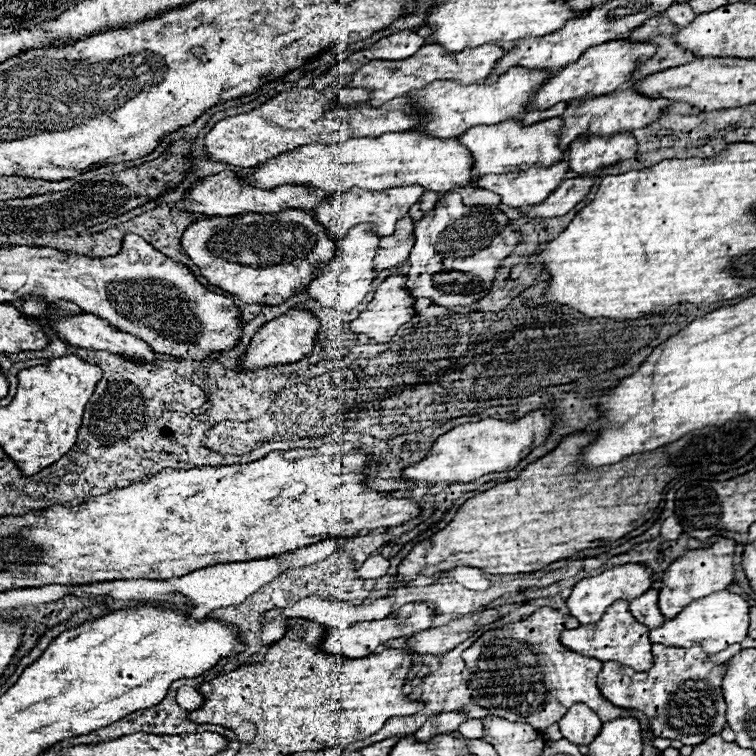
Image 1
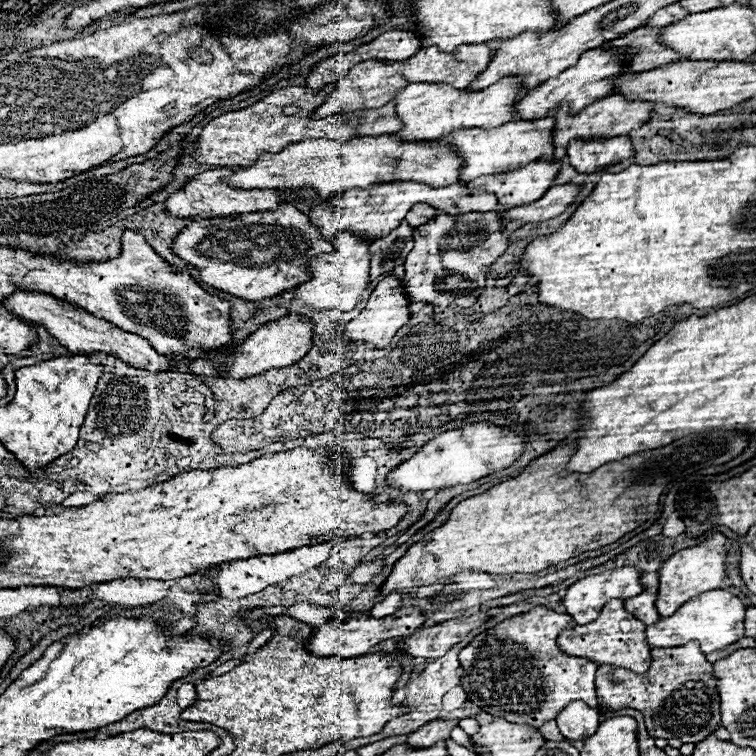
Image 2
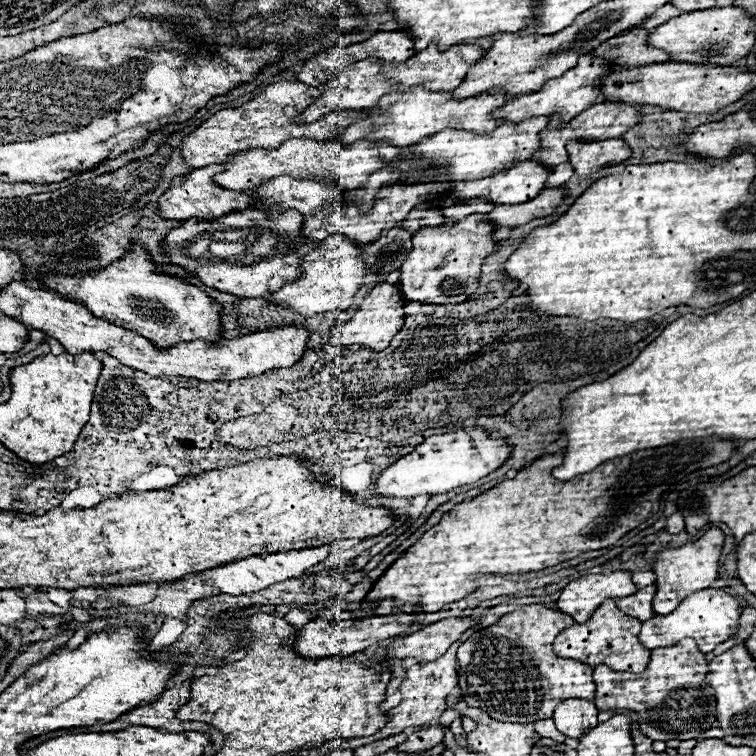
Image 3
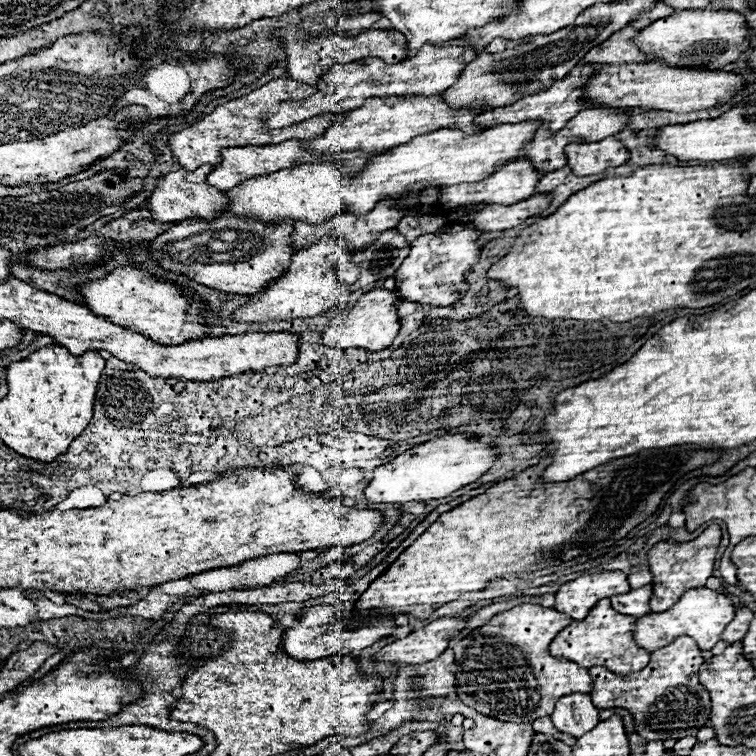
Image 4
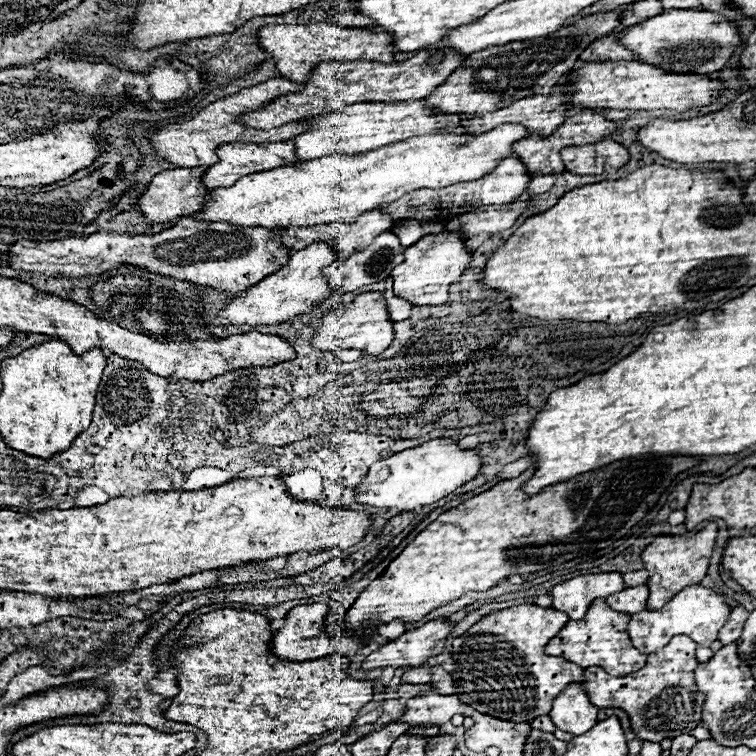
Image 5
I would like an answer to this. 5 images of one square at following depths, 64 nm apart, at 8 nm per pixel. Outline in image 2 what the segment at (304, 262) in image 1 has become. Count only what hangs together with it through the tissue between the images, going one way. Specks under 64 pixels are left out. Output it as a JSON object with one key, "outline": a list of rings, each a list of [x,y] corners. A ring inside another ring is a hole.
{"outline":[[[280,204],[274,212],[248,212],[244,216],[224,216],[216,220],[192,220],[182,232],[178,232],[172,240],[172,252],[184,262],[192,264],[202,272],[202,280],[216,290],[234,294],[248,302],[258,302],[264,298],[274,298],[286,288],[294,288],[294,284],[302,284],[302,280],[310,280],[306,272],[306,260],[314,254],[332,252],[330,242],[318,238],[316,228],[310,224],[308,216],[290,204]]]}

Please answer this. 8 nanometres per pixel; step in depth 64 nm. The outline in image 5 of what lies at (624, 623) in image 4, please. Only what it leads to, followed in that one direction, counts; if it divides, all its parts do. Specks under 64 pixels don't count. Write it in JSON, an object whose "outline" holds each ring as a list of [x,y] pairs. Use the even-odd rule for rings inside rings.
{"outline":[[[596,598],[586,616],[582,620],[570,620],[560,632],[558,636],[554,636],[546,646],[544,652],[550,656],[560,656],[564,660],[570,660],[574,664],[578,664],[580,668],[588,668],[588,666],[600,666],[604,668],[608,674],[612,676],[626,676],[636,672],[638,668],[644,668],[646,664],[646,654],[638,652],[626,632],[626,624],[630,622],[628,614],[622,612],[614,612],[604,598]]]}

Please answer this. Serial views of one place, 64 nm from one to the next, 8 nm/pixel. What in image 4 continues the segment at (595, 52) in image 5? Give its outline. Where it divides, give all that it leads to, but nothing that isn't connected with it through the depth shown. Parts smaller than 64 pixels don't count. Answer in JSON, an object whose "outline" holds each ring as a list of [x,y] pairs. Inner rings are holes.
{"outline":[[[626,26],[614,32],[608,40],[594,46],[582,60],[588,64],[622,64],[622,62],[650,62],[650,56],[642,56],[634,44],[630,44],[630,36],[634,36],[634,28]]]}

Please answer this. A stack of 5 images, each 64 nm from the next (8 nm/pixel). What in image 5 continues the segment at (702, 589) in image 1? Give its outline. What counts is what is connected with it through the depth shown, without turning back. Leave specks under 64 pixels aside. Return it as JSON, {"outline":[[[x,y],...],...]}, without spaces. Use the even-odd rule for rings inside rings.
{"outline":[[[708,522],[706,528],[702,528],[700,532],[692,534],[692,536],[654,536],[654,542],[642,552],[642,564],[648,570],[648,610],[658,610],[662,608],[662,604],[666,604],[666,600],[670,600],[670,596],[674,596],[674,592],[680,592],[682,588],[690,586],[690,584],[700,584],[702,578],[706,576],[708,564],[710,564],[710,556],[714,550],[714,540],[716,540],[718,528],[716,522]]]}

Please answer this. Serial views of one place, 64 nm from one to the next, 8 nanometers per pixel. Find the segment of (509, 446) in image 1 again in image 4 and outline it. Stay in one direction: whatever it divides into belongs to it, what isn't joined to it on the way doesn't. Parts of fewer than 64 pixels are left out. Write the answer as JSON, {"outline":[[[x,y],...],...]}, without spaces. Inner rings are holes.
{"outline":[[[446,434],[418,444],[394,460],[374,468],[372,480],[364,488],[368,502],[386,504],[408,504],[408,502],[430,502],[450,496],[454,490],[476,482],[496,460],[496,450],[490,444],[470,440],[472,434]]]}

